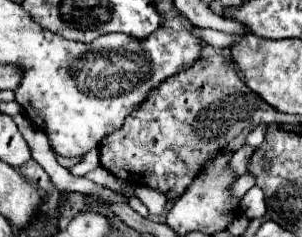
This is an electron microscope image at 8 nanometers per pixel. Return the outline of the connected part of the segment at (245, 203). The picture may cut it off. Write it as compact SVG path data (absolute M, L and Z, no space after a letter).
M252 187L244 197L242 197L242 205L240 205L240 215L248 217L248 219L256 219L262 217L266 213L266 199L264 193L258 187Z

